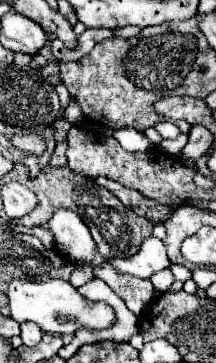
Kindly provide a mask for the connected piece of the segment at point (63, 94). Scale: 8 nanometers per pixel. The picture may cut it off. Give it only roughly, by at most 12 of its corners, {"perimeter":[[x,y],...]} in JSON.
{"perimeter":[[62,83],[53,85],[60,103],[58,120],[63,116],[65,108],[68,106],[72,97]]}

